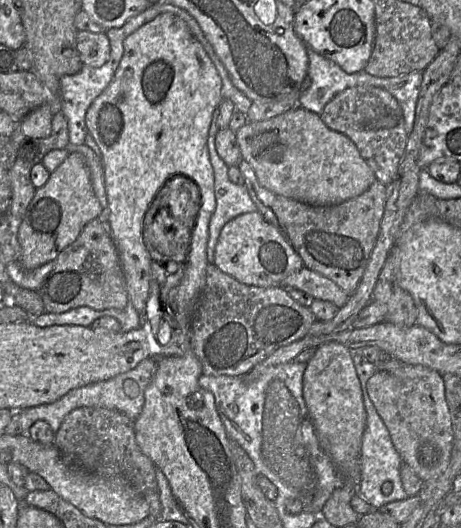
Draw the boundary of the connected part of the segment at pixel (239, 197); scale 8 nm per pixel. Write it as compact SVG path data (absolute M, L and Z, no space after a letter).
M218 109L213 115L213 121L208 136L208 150L214 170L214 192L216 208L209 223L209 239L207 245L208 262L213 264L214 251L223 226L235 217L257 211L245 184L237 184L228 176L229 166L216 151L215 138L220 129L218 126Z

